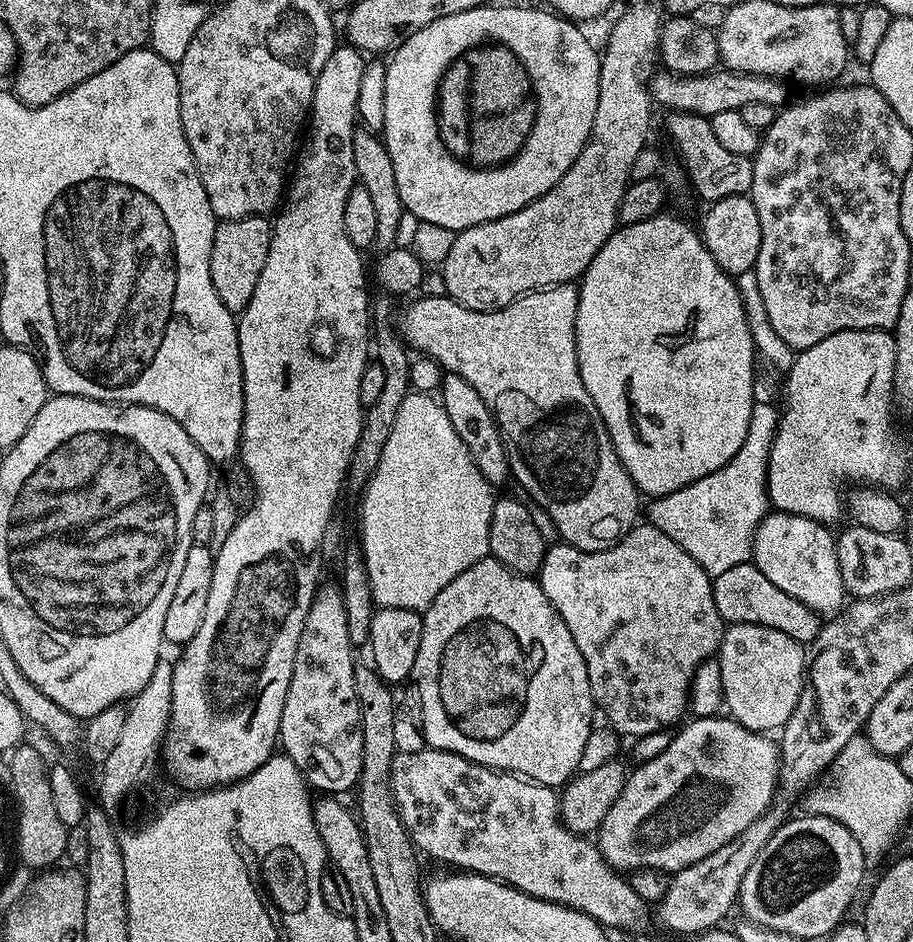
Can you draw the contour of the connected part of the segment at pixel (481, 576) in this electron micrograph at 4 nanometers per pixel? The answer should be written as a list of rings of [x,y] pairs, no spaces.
[[[485,558],[462,570],[462,574],[458,574],[458,578],[454,578],[454,582],[450,582],[450,586],[446,586],[446,590],[442,590],[438,598],[434,598],[432,605],[422,615],[422,642],[418,642],[418,658],[414,658],[411,679],[416,680],[416,692],[420,695],[418,720],[422,725],[425,745],[465,756],[474,764],[485,764],[488,768],[501,772],[519,774],[538,784],[545,784],[547,788],[559,789],[577,775],[579,758],[582,757],[582,750],[585,749],[586,740],[594,727],[594,701],[590,678],[586,674],[582,650],[578,650],[570,630],[566,630],[566,622],[562,622],[558,610],[554,610],[550,598],[546,598],[539,583],[531,576],[520,576],[517,572],[511,572],[502,562]]]

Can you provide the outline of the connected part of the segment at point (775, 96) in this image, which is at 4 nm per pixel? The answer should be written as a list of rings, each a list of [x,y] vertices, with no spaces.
[[[660,70],[650,81],[652,99],[672,112],[689,112],[711,118],[714,114],[740,112],[742,106],[754,106],[763,102],[766,106],[774,106],[777,110],[789,103],[789,85],[773,76],[759,76],[749,72],[729,72],[713,70],[701,76],[677,76],[667,70]]]

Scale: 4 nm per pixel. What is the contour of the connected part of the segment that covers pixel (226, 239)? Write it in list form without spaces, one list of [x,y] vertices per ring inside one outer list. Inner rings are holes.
[[[263,216],[220,220],[217,223],[214,242],[210,250],[210,278],[226,310],[239,314],[250,302],[254,294],[254,286],[258,286],[258,278],[262,275],[262,266],[266,266],[271,241],[272,224]]]

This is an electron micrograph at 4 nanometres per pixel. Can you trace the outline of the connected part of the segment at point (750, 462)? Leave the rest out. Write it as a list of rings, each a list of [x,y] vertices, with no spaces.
[[[753,401],[745,441],[726,466],[706,474],[666,496],[651,499],[645,507],[647,523],[682,546],[710,577],[750,562],[757,527],[767,516],[768,464],[776,437],[779,409],[773,403]]]

